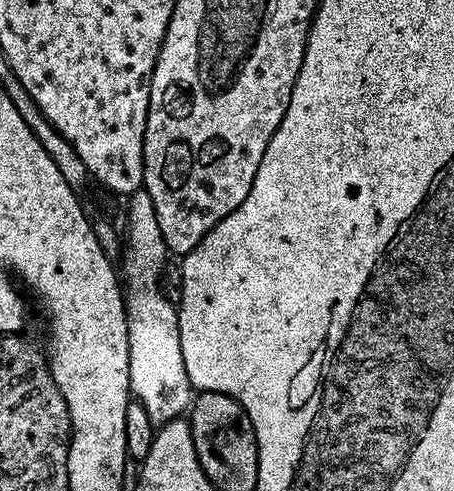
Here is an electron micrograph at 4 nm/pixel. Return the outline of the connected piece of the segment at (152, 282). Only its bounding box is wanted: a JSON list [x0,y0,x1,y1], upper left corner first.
[122,187,194,427]

